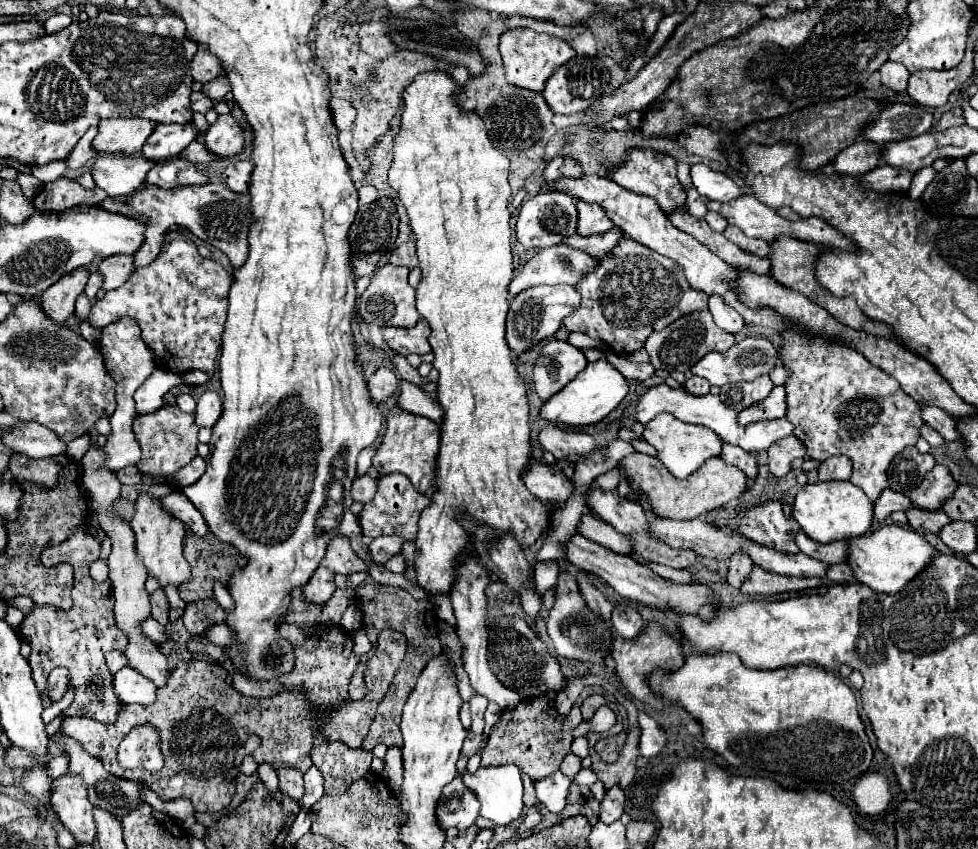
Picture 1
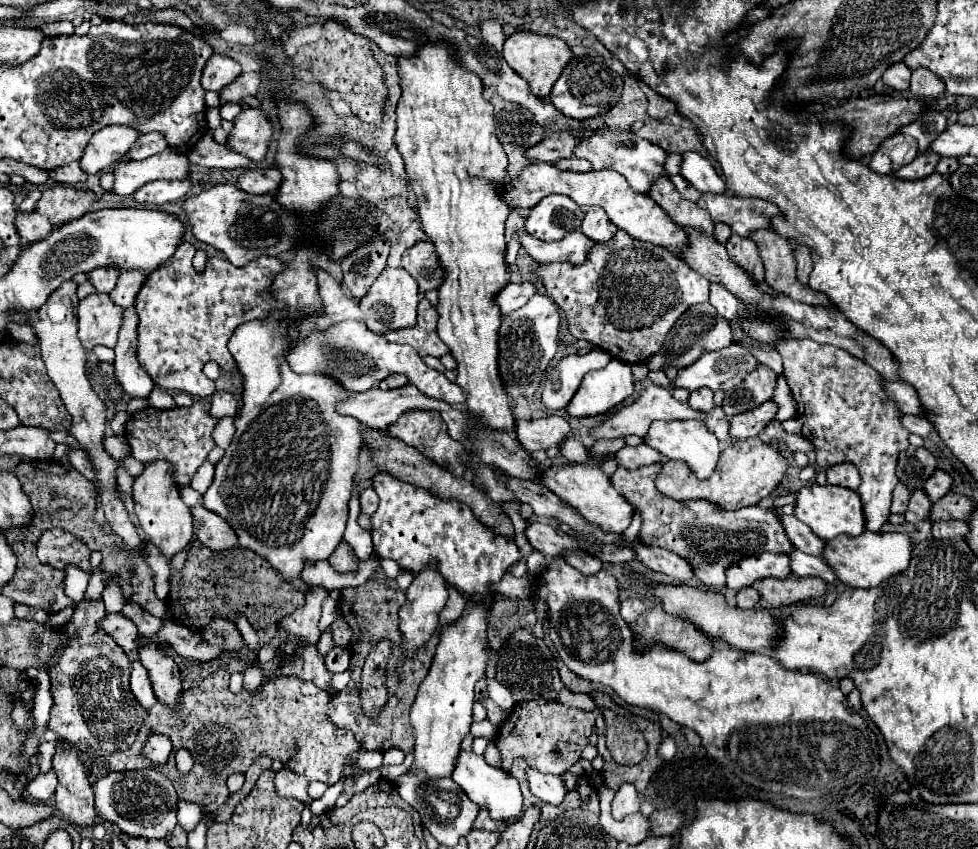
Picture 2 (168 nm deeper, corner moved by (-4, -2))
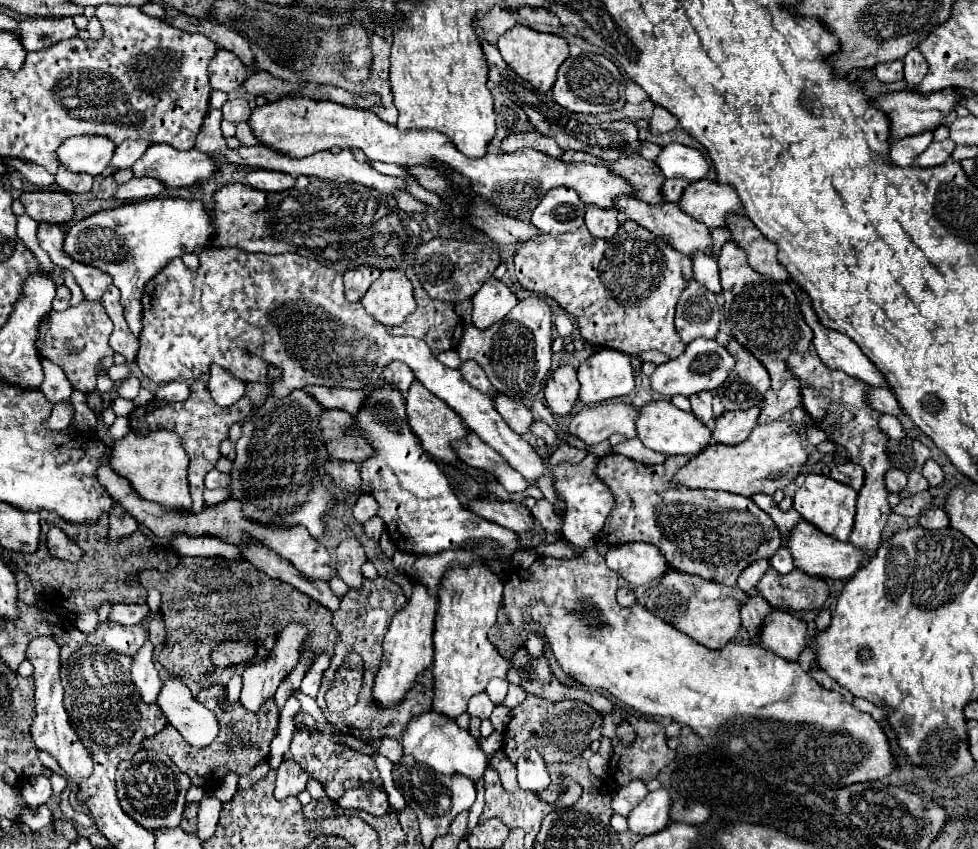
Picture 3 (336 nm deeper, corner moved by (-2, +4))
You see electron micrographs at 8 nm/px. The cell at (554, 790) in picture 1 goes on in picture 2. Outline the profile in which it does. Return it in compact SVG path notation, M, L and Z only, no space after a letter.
M532 768L526 770L526 776L528 776L528 784L530 784L530 790L534 796L538 796L542 802L548 802L554 806L562 804L568 790L560 776L540 774L538 770L532 770Z

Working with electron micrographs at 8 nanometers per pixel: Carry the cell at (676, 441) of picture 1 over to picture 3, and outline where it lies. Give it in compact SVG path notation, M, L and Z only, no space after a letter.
M652 400L652 402L642 404L636 418L636 434L646 448L668 454L668 456L670 454L686 454L686 456L696 454L706 446L706 442L712 436L712 432L700 420L696 420L692 412L684 412L676 408L670 400Z

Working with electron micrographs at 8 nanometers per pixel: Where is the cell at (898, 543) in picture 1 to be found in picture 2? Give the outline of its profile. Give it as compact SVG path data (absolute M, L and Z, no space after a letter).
M862 532L860 536L836 536L826 542L822 556L838 574L838 580L852 588L874 588L882 580L904 572L912 558L912 540L902 532Z

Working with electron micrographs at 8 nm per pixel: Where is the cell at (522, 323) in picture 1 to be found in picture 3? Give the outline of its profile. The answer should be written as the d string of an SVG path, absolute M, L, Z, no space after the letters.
M530 296L518 302L504 320L492 324L488 330L478 330L476 326L466 326L462 342L458 346L460 358L476 360L492 386L510 396L510 398L532 398L542 390L542 382L550 370L552 358L552 312L548 304L538 298Z

